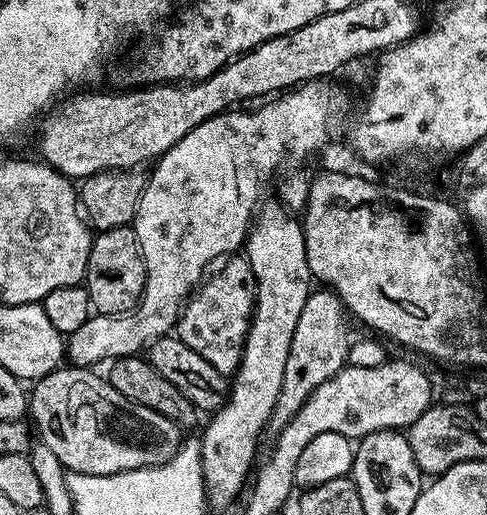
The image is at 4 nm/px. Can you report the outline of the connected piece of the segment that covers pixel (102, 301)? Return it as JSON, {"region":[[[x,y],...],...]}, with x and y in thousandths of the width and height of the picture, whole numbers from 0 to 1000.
{"region":[[[277,441],[236,443],[195,452],[168,551],[179,559],[191,600],[203,612],[251,614],[271,604],[296,571],[302,538],[304,526],[296,515]]]}

